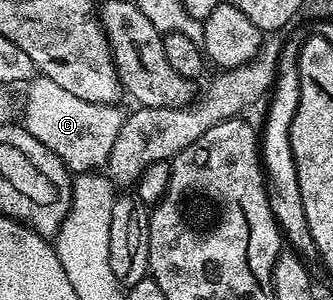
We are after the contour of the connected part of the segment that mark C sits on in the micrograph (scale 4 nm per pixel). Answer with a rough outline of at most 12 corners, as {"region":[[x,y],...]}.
{"region":[[41,75],[26,130],[72,173],[106,165],[125,119]]}

